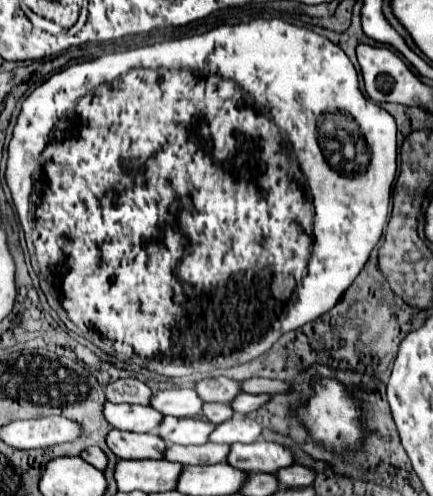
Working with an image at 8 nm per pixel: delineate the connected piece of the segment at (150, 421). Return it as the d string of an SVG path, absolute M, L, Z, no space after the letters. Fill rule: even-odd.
M103 405L103 417L113 429L131 433L155 433L163 415L143 405Z

